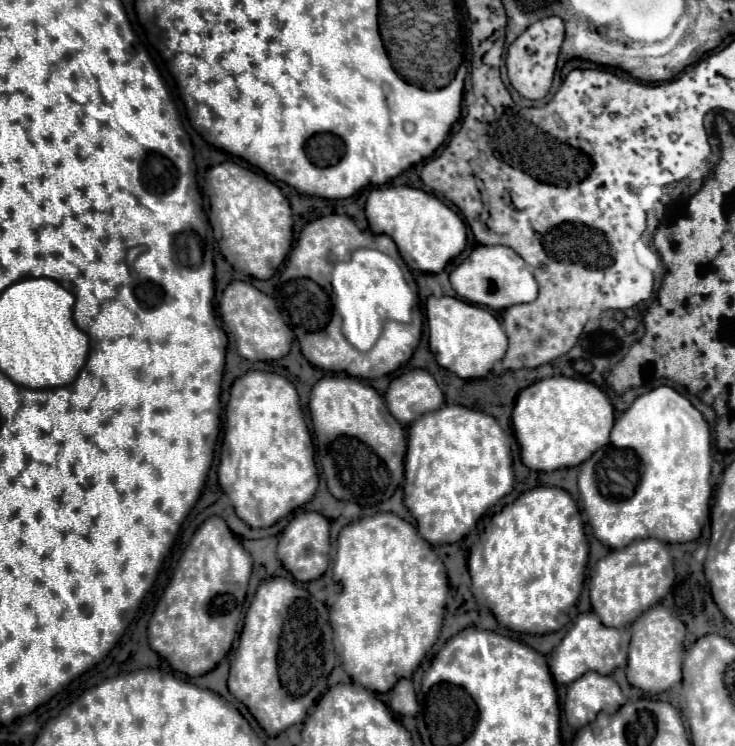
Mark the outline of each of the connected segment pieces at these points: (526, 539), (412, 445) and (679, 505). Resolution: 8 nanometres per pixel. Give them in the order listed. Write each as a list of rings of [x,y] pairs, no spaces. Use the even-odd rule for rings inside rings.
[[[535,487],[523,492],[499,514],[494,514],[477,544],[470,548],[468,571],[471,590],[477,602],[485,604],[501,626],[525,634],[549,634],[561,630],[569,622],[569,610],[575,606],[583,590],[588,555],[588,542],[575,500],[561,488]]]
[[[443,406],[415,420],[409,426],[405,458],[405,506],[417,520],[419,534],[429,544],[455,544],[465,538],[477,520],[513,490],[513,468],[509,440],[497,420],[485,412],[465,406]]]
[[[659,386],[659,388],[653,388],[647,394],[639,396],[631,404],[629,410],[625,410],[625,412],[616,417],[613,430],[611,430],[609,444],[599,448],[585,464],[581,464],[581,474],[578,475],[577,482],[580,493],[579,501],[582,509],[585,510],[585,514],[587,514],[587,522],[593,528],[595,538],[601,544],[609,546],[609,548],[625,548],[633,540],[643,540],[643,538],[657,538],[657,540],[663,540],[663,542],[691,542],[691,540],[699,538],[701,528],[703,528],[705,522],[709,522],[711,512],[710,501],[714,491],[712,484],[709,484],[712,469],[711,461],[711,434],[709,434],[709,426],[707,426],[703,414],[685,396],[681,396],[679,392],[675,392],[669,386]]]

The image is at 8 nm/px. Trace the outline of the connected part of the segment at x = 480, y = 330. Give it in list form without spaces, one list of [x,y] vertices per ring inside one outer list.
[[[449,296],[427,298],[427,324],[429,348],[445,370],[455,372],[459,378],[483,378],[505,356],[507,336],[492,311]]]

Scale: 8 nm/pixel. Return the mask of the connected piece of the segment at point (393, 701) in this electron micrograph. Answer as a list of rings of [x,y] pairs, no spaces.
[[[403,678],[395,684],[395,688],[389,692],[387,700],[389,700],[389,708],[399,716],[415,716],[419,710],[413,682],[407,678]]]

